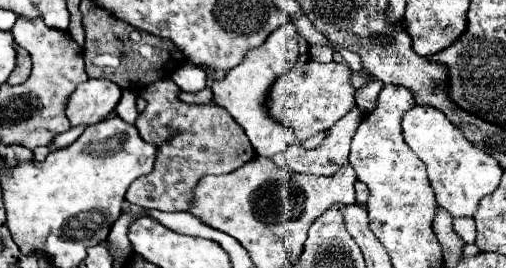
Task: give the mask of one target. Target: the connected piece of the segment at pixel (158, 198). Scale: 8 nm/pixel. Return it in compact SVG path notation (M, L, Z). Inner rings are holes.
M159 79L141 89L139 95L147 101L145 111L137 117L135 127L145 141L157 143L159 153L155 167L149 175L143 175L131 183L125 199L143 209L159 211L187 211L191 201L191 189L203 175L231 173L255 157L255 149L249 143L239 123L219 105L189 105L179 99L181 89L173 79Z

